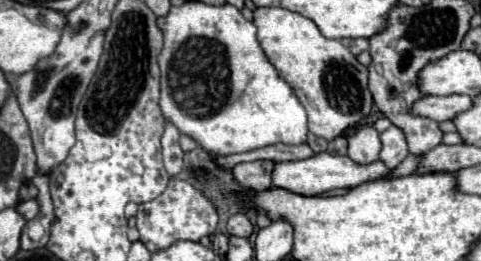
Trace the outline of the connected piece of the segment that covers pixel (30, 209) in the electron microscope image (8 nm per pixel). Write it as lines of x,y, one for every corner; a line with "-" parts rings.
33,198
33,200
25,200
25,202
19,202
17,210
19,210
27,220
31,220
31,218
35,218
37,212
39,212
39,202
37,202
35,198

